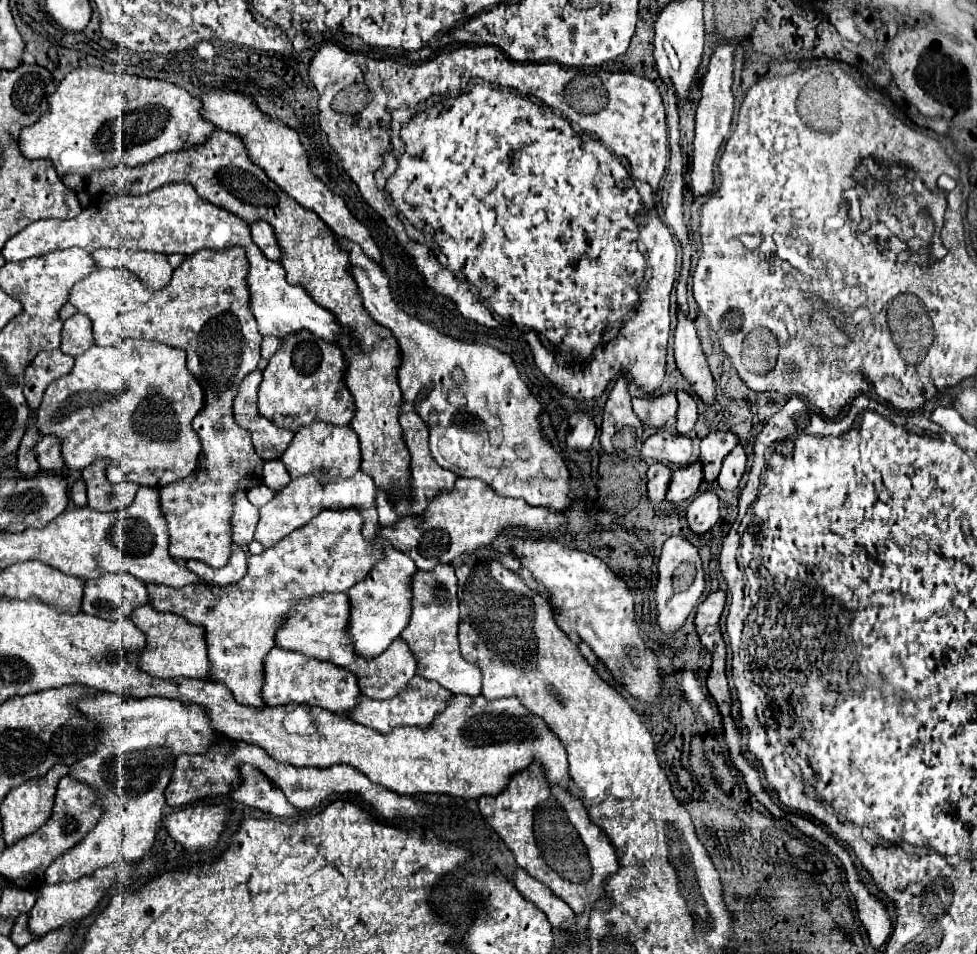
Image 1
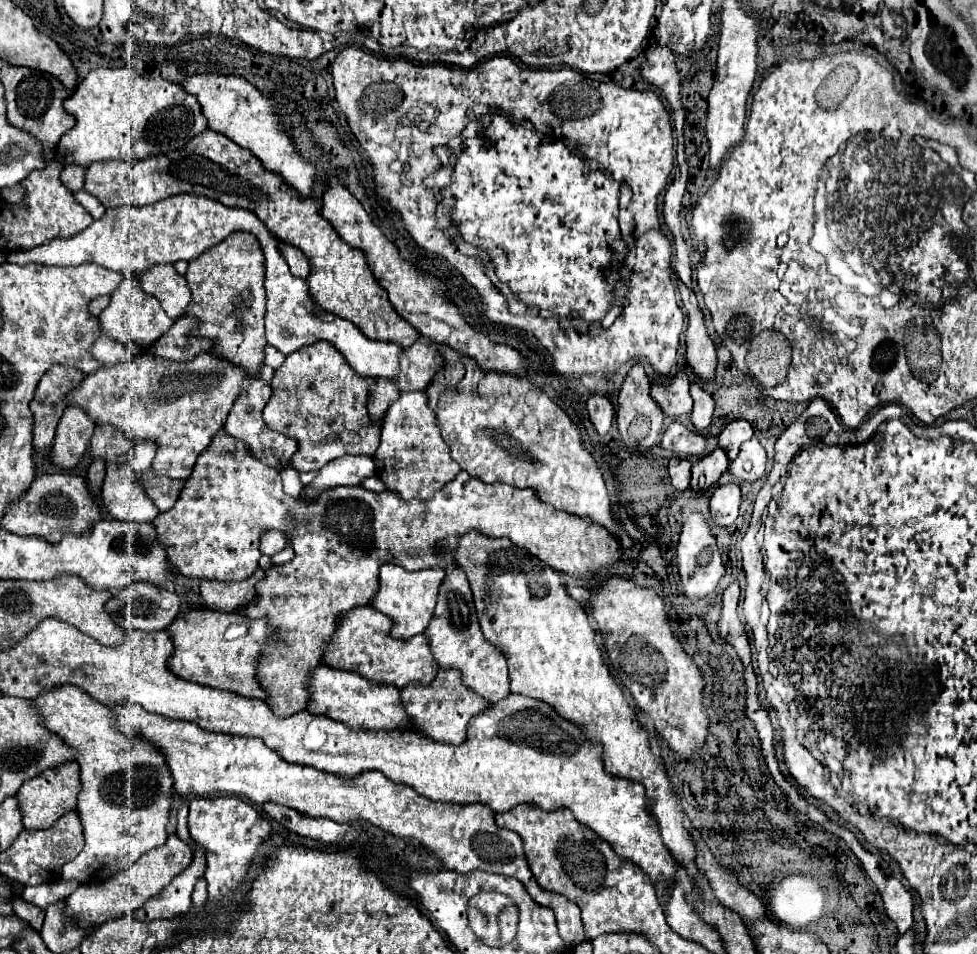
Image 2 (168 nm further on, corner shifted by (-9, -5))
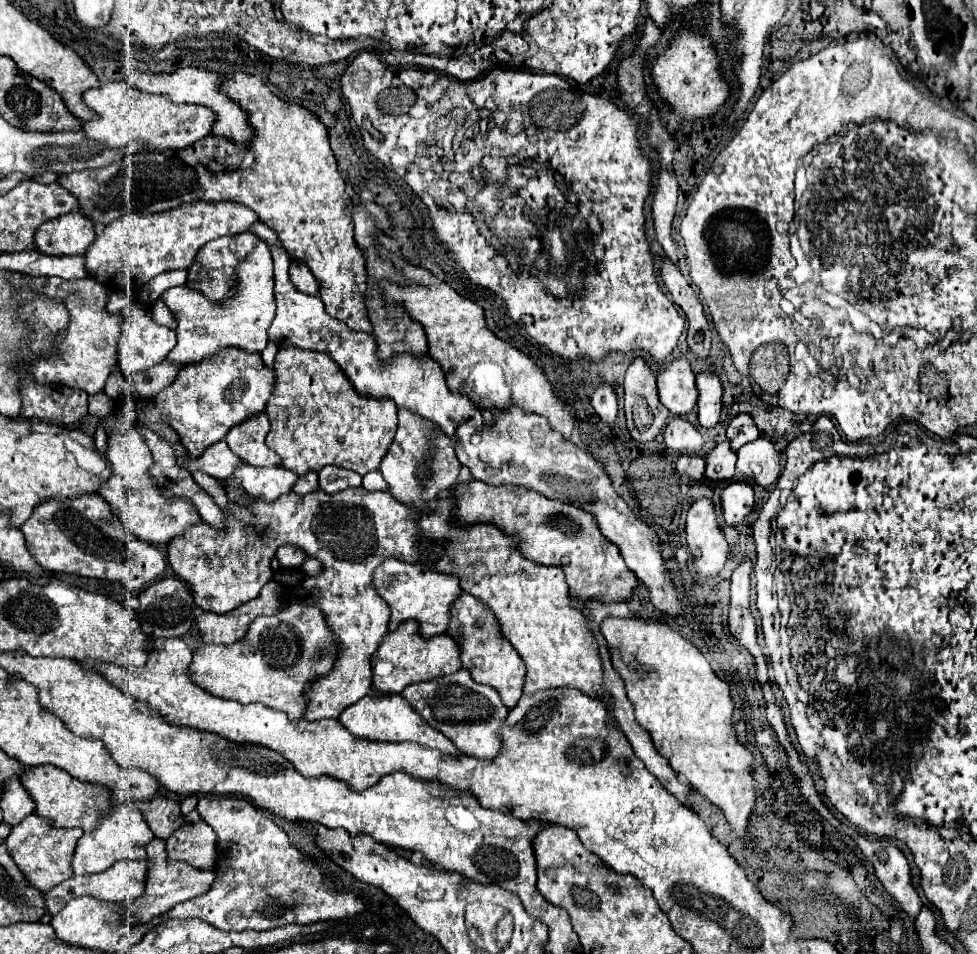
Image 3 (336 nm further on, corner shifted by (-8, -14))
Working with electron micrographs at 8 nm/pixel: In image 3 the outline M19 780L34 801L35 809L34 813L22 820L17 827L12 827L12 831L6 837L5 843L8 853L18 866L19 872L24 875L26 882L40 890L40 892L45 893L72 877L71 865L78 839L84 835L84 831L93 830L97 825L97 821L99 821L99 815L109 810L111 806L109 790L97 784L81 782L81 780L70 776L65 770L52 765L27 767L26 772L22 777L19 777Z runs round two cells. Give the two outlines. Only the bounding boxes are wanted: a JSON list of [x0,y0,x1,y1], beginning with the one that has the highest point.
[[19,765,110,832],[5,813,83,893]]

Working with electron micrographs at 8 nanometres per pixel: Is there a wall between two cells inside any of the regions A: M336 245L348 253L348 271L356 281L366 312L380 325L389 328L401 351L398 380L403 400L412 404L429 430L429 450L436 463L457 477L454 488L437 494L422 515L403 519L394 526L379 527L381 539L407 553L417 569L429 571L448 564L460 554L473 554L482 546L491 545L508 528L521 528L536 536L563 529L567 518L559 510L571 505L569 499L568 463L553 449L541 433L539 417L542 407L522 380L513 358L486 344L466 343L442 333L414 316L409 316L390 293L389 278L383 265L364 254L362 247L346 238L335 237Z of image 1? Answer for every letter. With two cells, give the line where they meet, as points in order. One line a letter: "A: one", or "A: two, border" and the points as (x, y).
A: two, border (457, 477), (476, 477), (500, 495), (521, 498), (531, 505), (545, 506), (558, 511)

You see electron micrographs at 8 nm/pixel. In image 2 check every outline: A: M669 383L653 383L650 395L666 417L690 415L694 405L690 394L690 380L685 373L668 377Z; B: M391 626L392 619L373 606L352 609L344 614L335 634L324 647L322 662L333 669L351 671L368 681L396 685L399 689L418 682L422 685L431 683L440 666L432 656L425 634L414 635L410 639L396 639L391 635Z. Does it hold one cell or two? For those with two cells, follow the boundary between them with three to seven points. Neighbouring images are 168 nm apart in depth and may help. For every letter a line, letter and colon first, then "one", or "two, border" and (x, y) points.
A: one
B: one

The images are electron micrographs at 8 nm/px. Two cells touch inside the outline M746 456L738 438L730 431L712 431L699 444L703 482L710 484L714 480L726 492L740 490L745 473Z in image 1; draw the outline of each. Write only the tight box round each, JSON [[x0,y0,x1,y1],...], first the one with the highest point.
[[697,431,738,484],[717,445,746,492]]

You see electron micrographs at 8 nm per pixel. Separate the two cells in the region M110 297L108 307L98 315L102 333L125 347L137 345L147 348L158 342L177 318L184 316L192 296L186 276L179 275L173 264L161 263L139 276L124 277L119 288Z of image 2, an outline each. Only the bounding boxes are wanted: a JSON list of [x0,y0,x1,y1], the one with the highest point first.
[[139,264,191,319],[98,276,175,347]]

